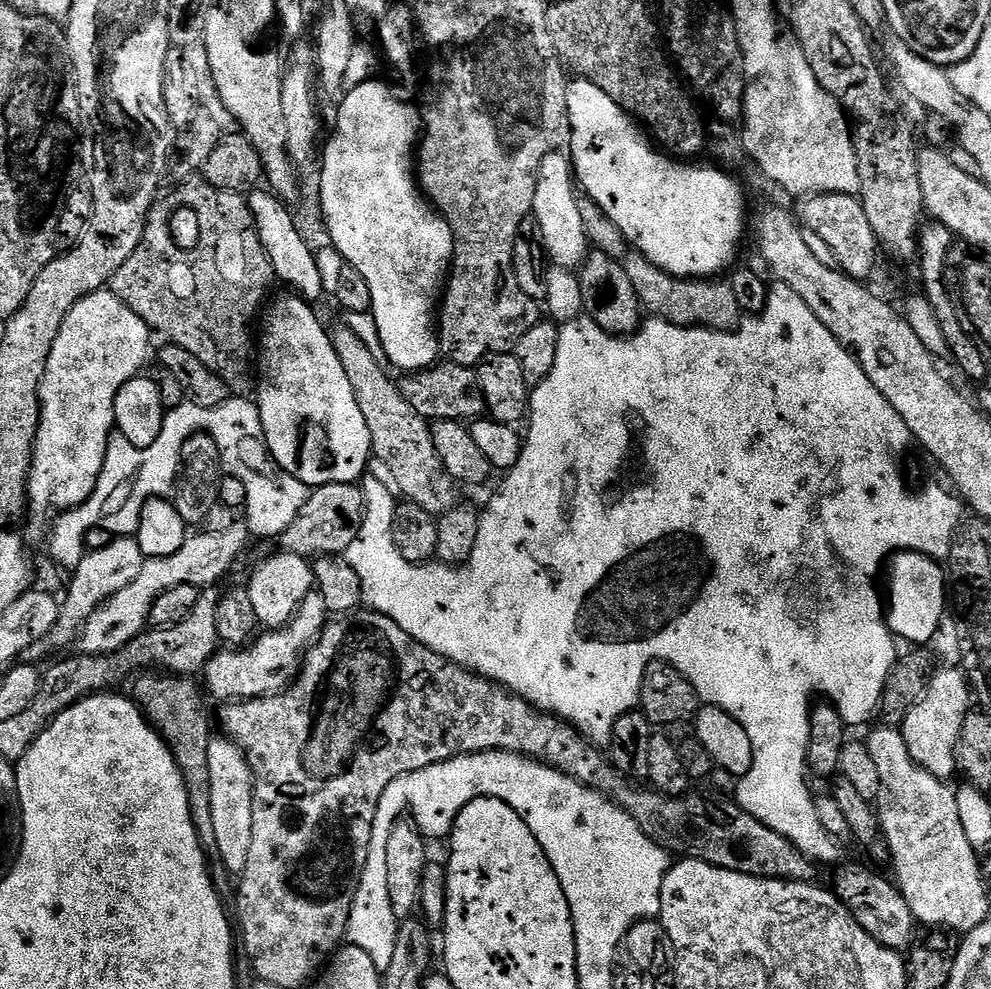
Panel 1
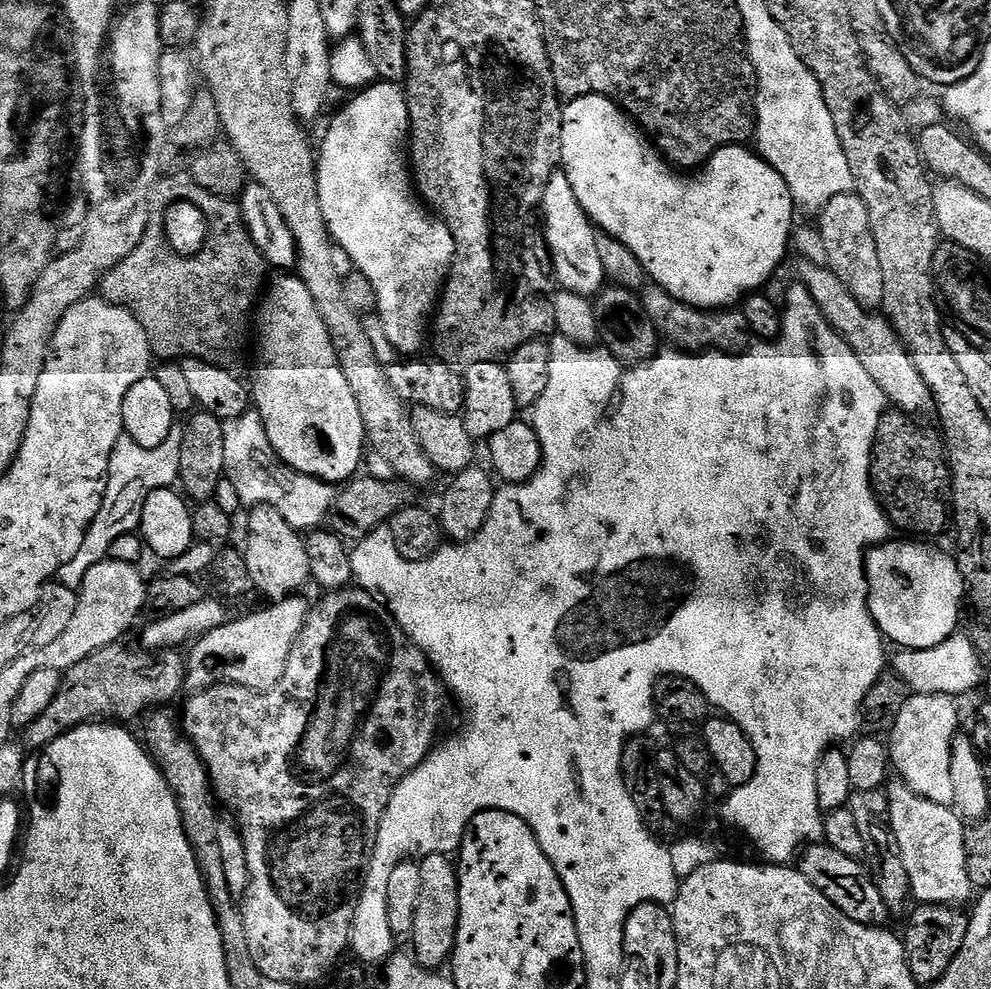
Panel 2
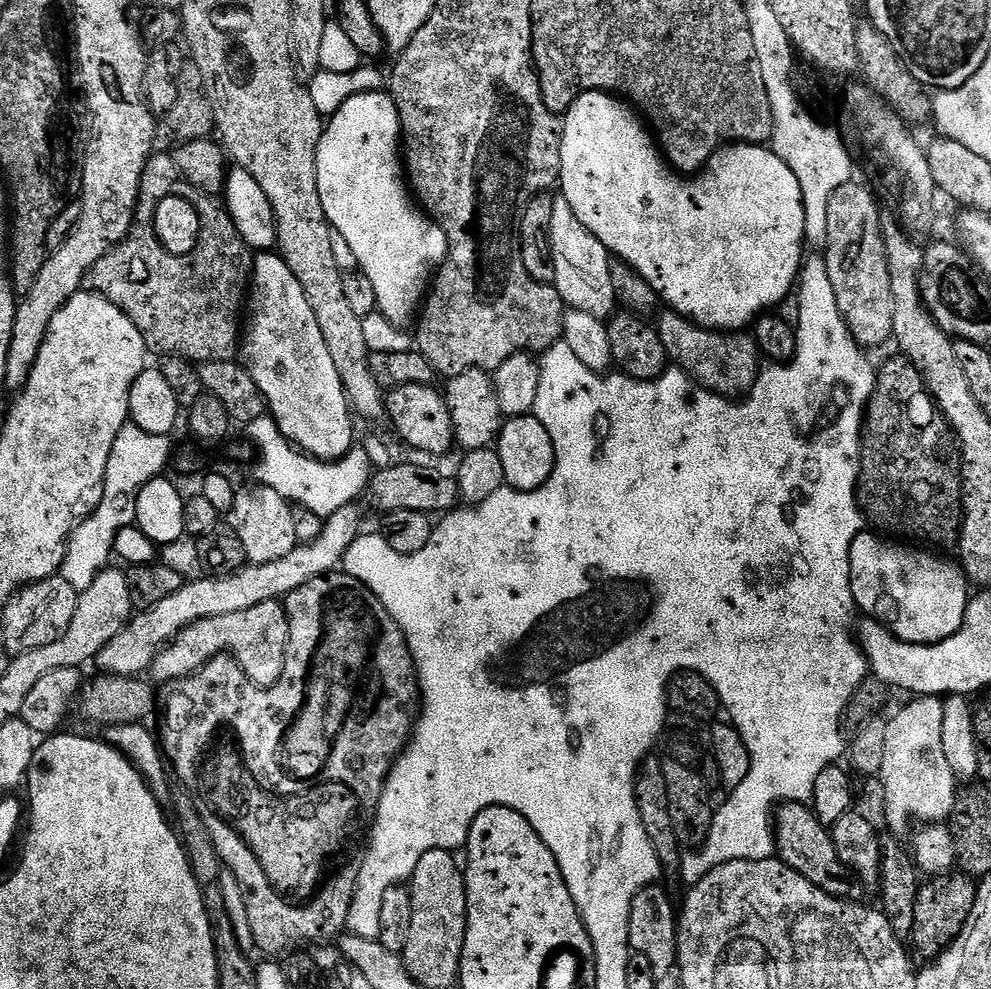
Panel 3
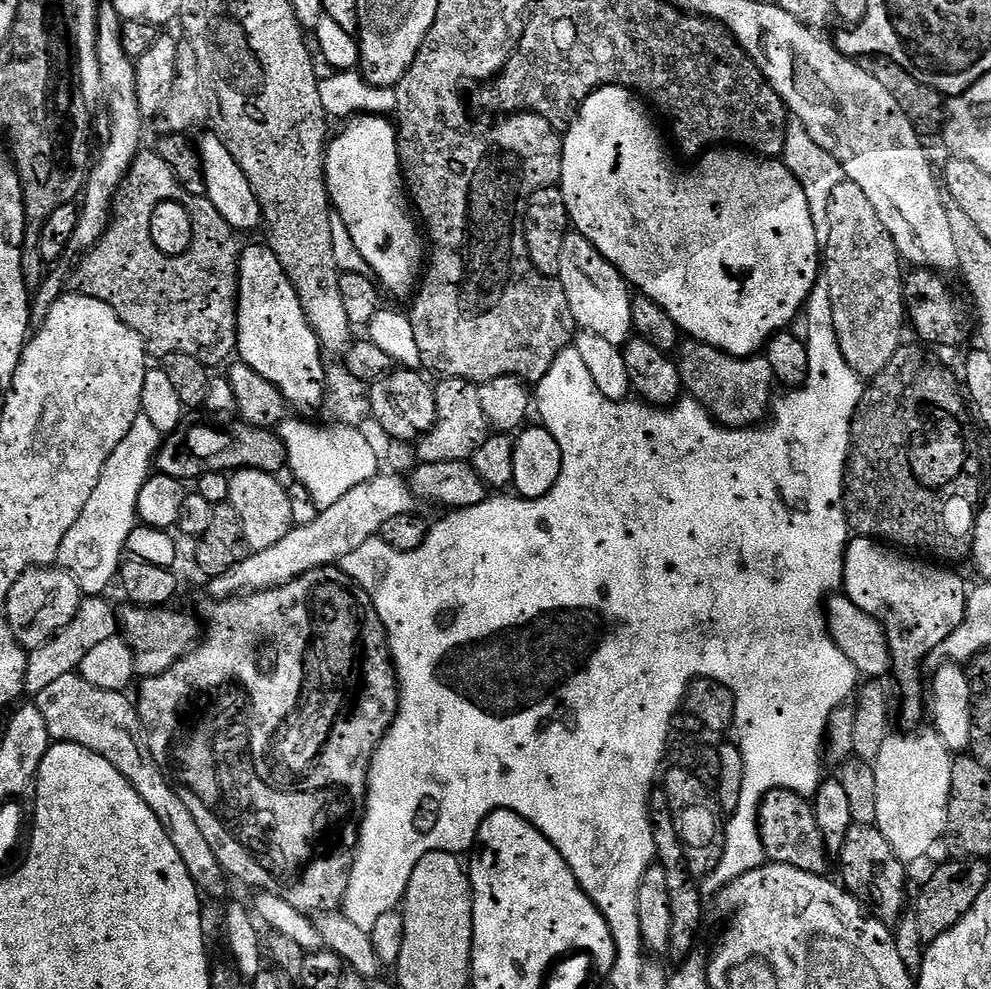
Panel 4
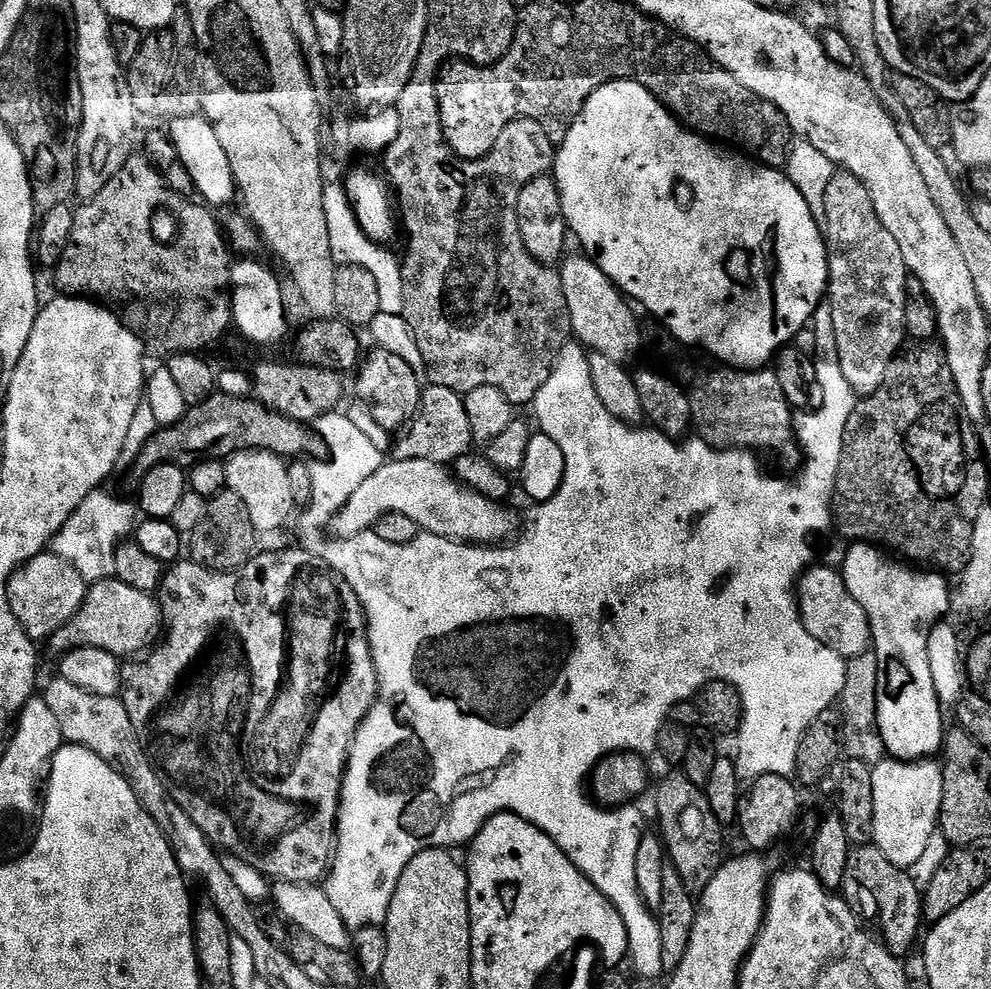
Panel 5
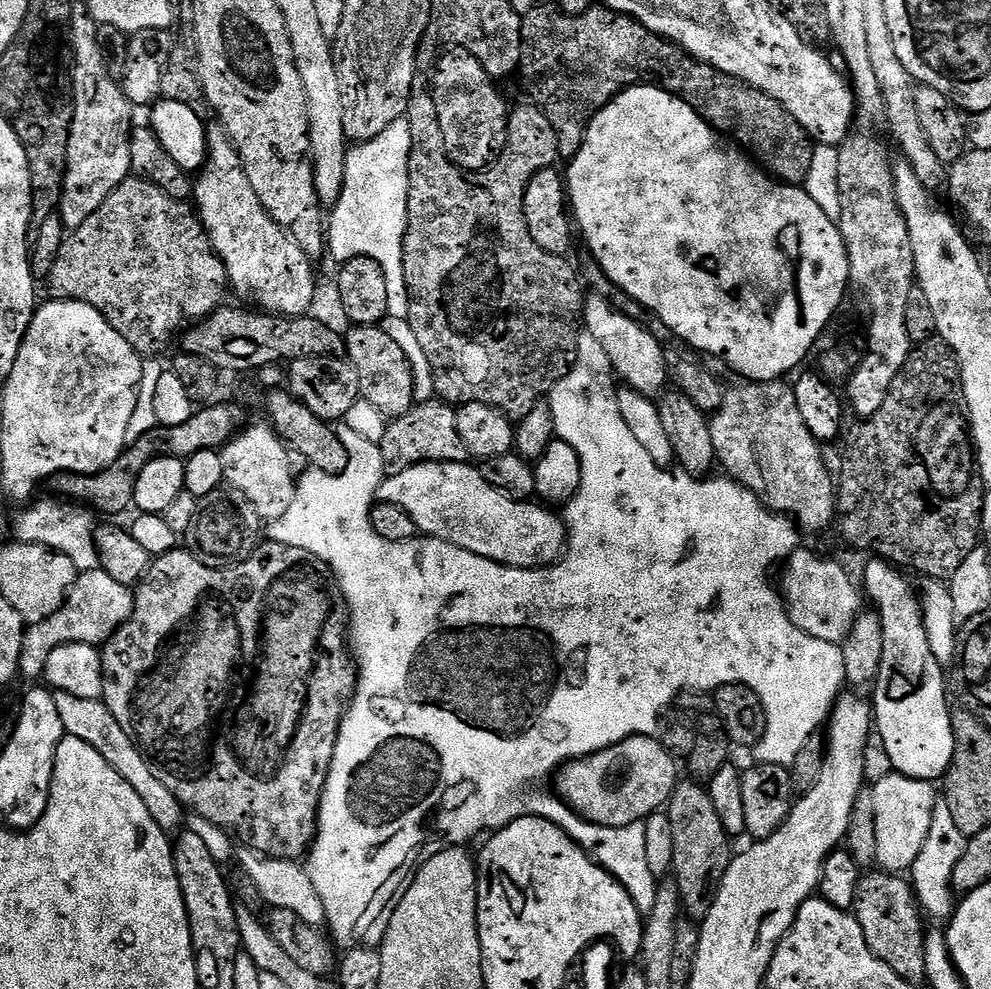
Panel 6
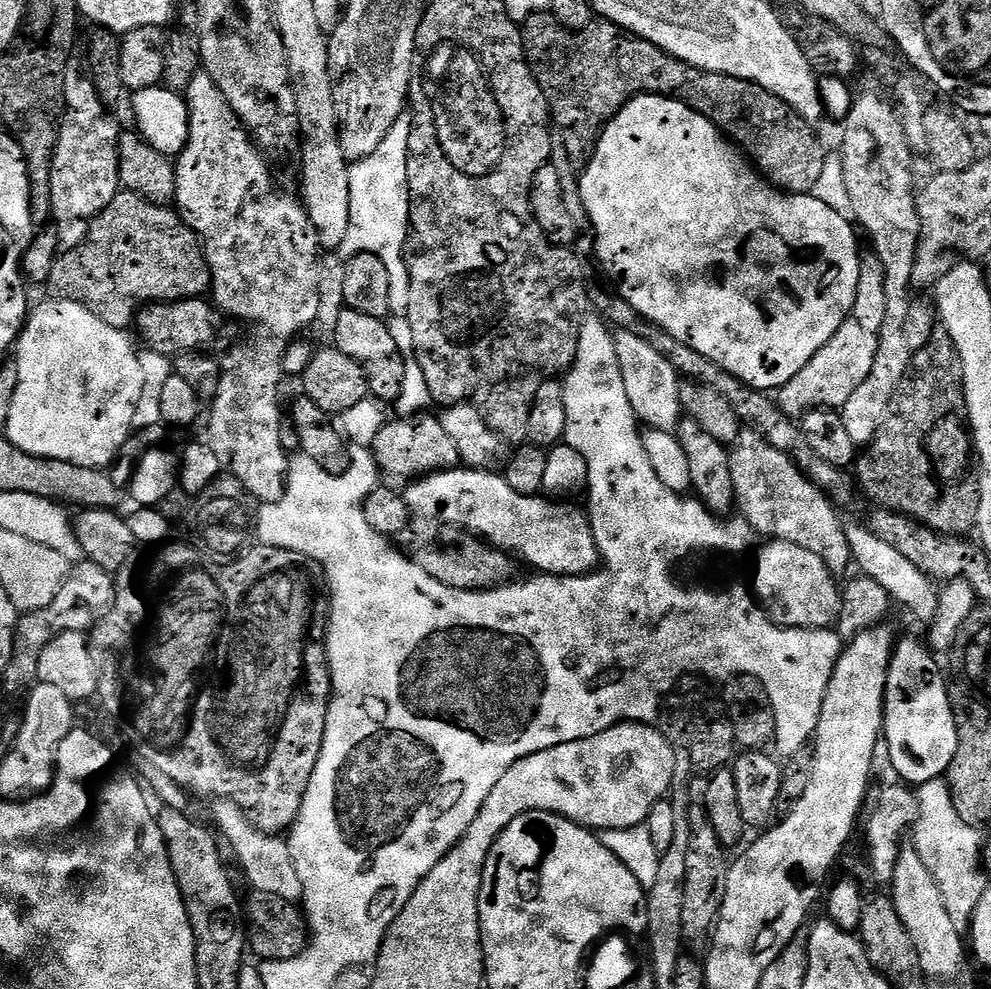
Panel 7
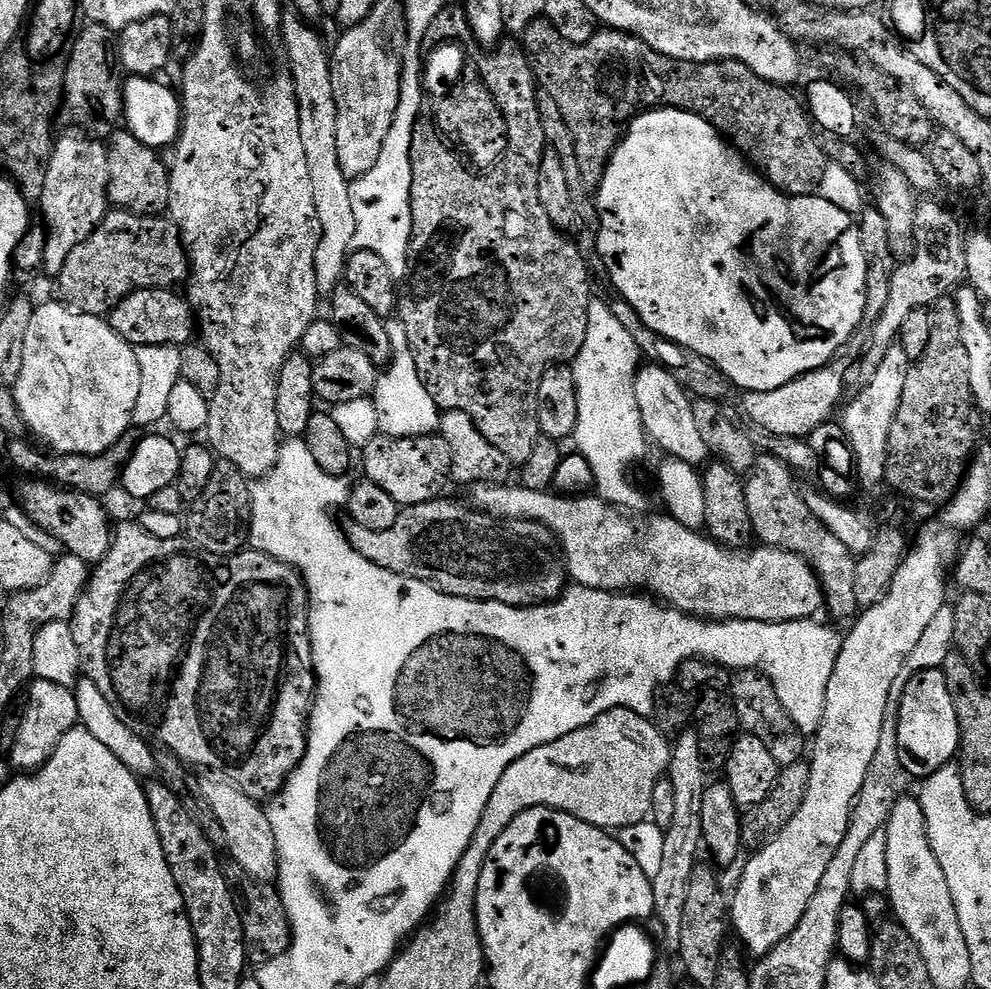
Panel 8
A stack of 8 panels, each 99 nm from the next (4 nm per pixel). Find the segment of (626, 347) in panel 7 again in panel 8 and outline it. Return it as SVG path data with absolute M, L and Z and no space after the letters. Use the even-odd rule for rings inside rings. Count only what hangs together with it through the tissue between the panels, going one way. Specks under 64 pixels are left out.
M654 363L641 367L636 374L636 397L644 431L655 447L657 444L664 454L693 466L703 465L709 459L706 442L702 442L702 433L694 422L692 400L673 373Z

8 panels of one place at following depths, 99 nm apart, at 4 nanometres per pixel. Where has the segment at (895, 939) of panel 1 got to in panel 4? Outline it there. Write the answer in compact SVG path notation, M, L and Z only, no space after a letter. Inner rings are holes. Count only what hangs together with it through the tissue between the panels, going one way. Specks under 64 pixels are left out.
M775 788L765 794L760 803L760 837L764 855L771 863L794 866L815 876L823 876L829 871L830 853L824 846L812 805L796 792Z

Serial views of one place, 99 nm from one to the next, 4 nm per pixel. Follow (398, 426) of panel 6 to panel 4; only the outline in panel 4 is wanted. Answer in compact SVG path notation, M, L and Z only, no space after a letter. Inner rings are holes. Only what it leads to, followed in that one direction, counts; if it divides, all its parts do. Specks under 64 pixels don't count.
M444 378L439 383L435 385L436 421L415 445L415 459L421 464L471 461L478 446L482 446L482 442L486 442L490 435L490 425L486 414L482 412L482 398L478 396L478 387L471 380L462 378Z

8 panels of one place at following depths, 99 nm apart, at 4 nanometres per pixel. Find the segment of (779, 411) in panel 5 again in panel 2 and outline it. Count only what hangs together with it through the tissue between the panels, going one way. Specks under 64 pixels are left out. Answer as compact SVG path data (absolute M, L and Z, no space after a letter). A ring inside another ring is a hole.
M649 283L643 289L642 299L650 322L654 322L656 333L665 345L673 349L693 354L705 350L736 354L749 347L749 326L743 311L695 308L678 302L678 298L666 294L666 290L662 290L654 283Z

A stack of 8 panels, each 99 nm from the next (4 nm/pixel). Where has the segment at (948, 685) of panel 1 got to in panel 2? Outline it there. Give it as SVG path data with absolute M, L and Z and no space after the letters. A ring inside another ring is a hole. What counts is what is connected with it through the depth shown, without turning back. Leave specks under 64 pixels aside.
M912 694L902 706L894 726L890 729L886 747L890 757L891 767L895 775L903 780L910 790L917 792L922 798L930 798L930 802L952 804L954 785L950 779L950 746L953 738L958 734L956 728L960 724L960 712L956 709L957 701L946 694Z

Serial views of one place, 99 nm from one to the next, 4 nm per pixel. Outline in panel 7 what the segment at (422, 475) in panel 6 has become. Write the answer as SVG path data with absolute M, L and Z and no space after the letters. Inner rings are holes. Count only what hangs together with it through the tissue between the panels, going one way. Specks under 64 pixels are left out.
M461 466L446 472L434 472L430 476L413 480L407 488L403 489L402 495L408 504L408 511L413 517L421 520L437 520L439 524L451 524L454 528L467 530L471 532L472 535L478 536L481 540L491 544L493 548L501 548L504 552L511 554L513 557L519 558L521 561L524 559L530 567L536 568L532 570L535 570L540 574L547 574L550 576L582 576L593 571L593 569L597 567L598 561L600 560L600 552L596 548L592 528L588 525L587 515L585 515L581 509L579 512L579 510L572 504L555 504L555 502L552 501L555 499L545 498L543 495L523 496L522 494L518 494L518 490L510 490L510 486L504 481L503 475L497 474L492 470L477 470L475 468L466 468Z

